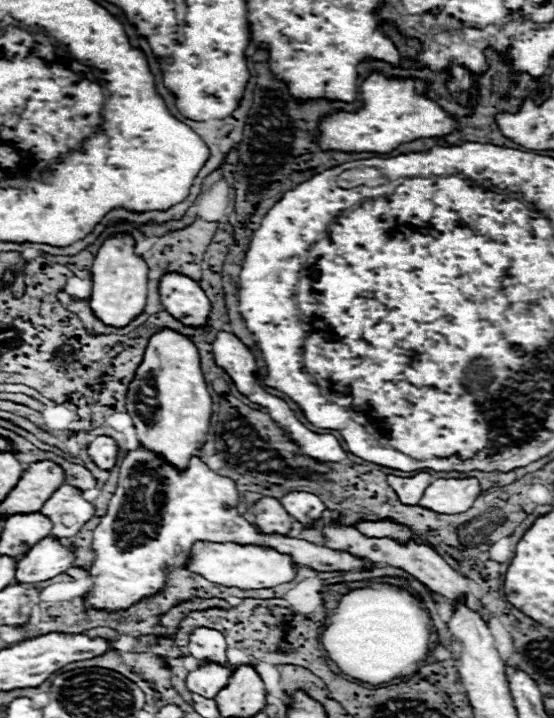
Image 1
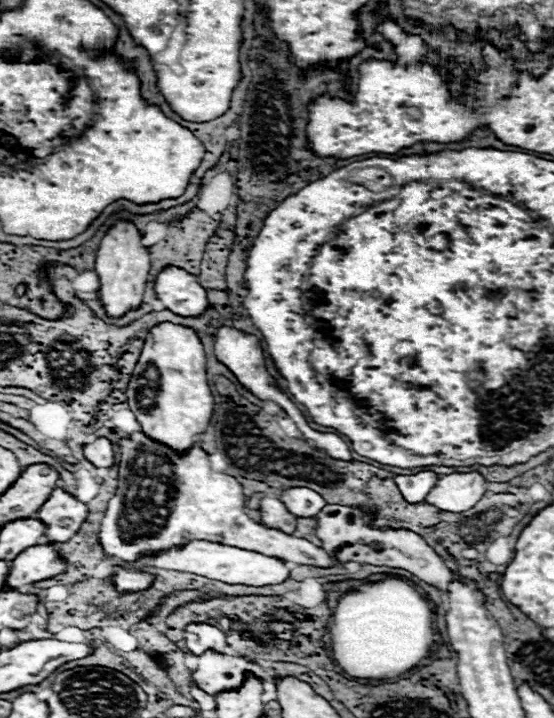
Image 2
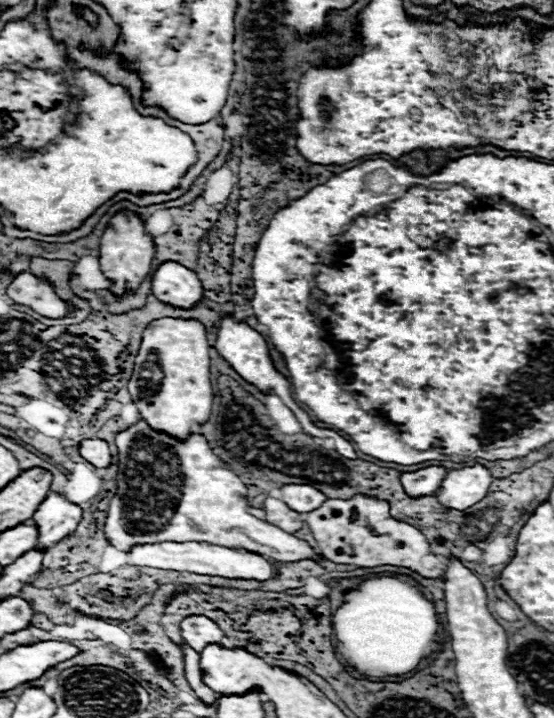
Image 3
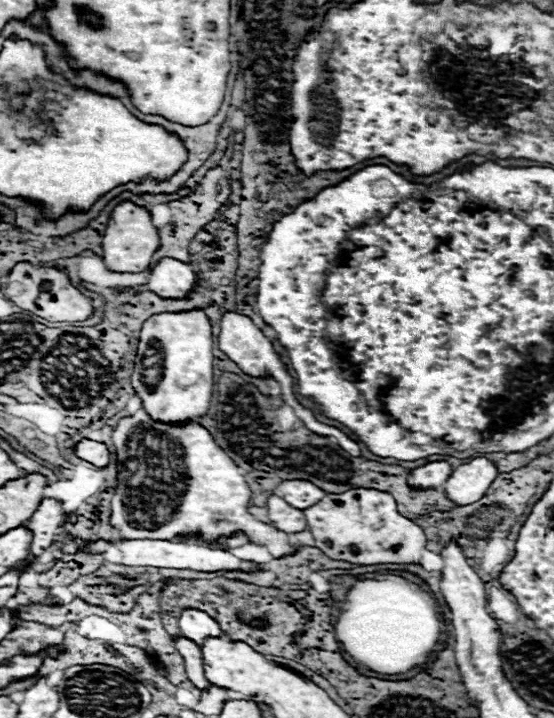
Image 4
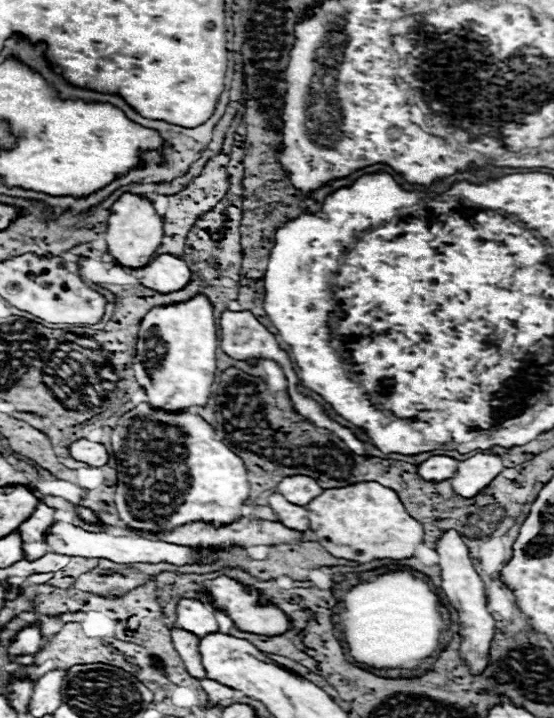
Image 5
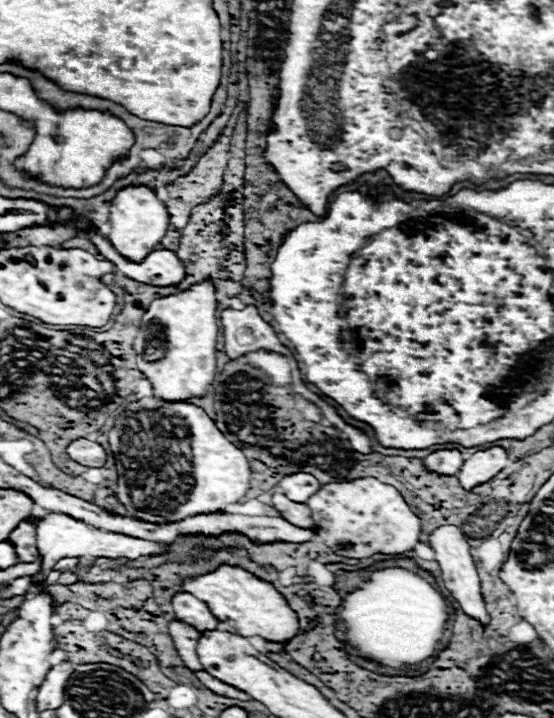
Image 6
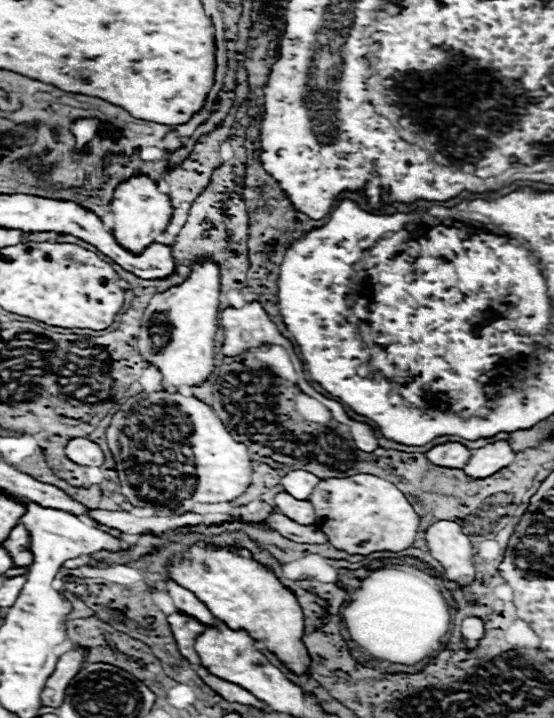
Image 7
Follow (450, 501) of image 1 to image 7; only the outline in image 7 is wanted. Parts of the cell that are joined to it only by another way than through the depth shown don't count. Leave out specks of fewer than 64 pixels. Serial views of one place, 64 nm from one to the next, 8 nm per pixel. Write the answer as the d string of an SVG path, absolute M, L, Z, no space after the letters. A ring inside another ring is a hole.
M500 440L494 444L488 444L484 448L474 450L472 458L466 462L466 466L462 468L468 478L488 478L492 474L496 474L496 470L510 466L510 462L514 460L514 452L508 446L508 442Z

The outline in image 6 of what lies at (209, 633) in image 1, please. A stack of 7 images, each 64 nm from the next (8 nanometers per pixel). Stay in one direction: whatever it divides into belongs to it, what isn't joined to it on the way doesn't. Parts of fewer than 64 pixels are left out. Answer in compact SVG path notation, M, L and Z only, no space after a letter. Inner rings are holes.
M180 592L172 600L176 618L180 622L188 622L190 626L196 626L196 630L216 630L218 628L218 618L208 610L206 602L198 600L196 596L188 592Z

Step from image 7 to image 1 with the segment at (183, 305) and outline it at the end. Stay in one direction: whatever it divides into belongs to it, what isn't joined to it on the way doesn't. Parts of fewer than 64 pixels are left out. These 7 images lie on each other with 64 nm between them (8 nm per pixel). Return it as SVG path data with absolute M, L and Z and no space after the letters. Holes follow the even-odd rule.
M172 330L154 334L128 386L126 410L132 416L140 446L160 454L176 470L184 470L188 460L204 446L212 414L212 396L200 370L198 348Z

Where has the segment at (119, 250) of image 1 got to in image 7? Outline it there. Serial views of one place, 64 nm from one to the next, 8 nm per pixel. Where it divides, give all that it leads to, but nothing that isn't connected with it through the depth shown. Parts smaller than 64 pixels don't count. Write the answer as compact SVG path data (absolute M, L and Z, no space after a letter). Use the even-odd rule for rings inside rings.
M132 176L114 190L112 214L114 214L114 238L120 242L120 246L130 250L132 254L138 254L144 252L156 240L156 236L160 236L166 230L172 206L170 198L160 194L158 186L148 176Z

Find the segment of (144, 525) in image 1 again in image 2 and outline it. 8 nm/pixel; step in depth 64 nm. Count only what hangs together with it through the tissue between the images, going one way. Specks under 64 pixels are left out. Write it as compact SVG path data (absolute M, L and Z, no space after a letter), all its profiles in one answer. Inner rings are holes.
M138 430L132 438L120 442L118 488L108 502L98 540L106 556L126 560L130 566L136 566L136 558L148 550L156 554L156 550L168 550L168 546L184 546L184 542L192 542L192 538L256 550L278 556L288 564L308 564L316 568L338 566L324 548L250 520L244 504L246 496L242 484L234 476L214 472L202 448L192 448L184 456L178 456L166 446L148 440ZM122 566L114 572L114 588L118 594L142 592L148 590L152 584L154 584L154 574L150 572L136 572Z

